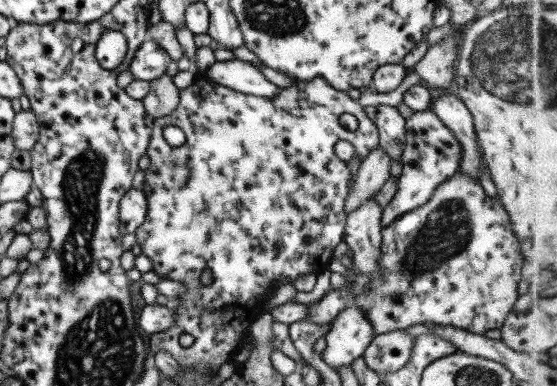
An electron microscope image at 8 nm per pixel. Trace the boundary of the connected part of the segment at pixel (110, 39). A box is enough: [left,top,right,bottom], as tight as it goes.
[94,29,126,70]

